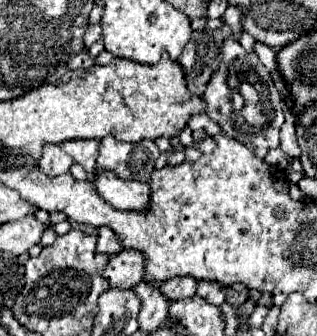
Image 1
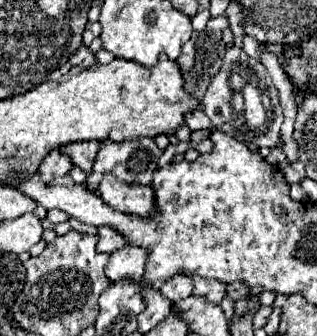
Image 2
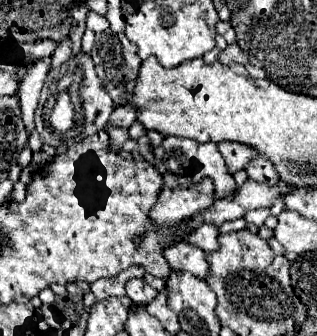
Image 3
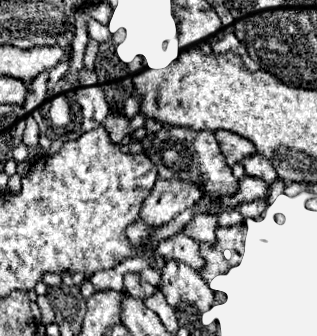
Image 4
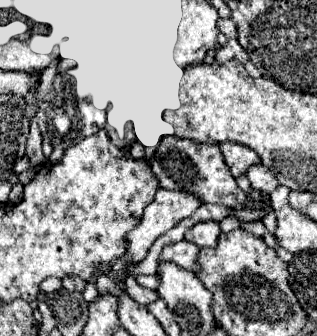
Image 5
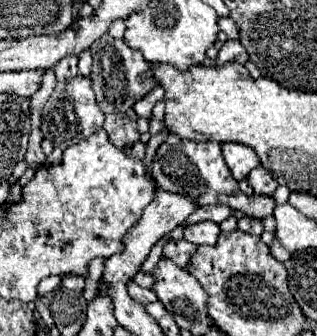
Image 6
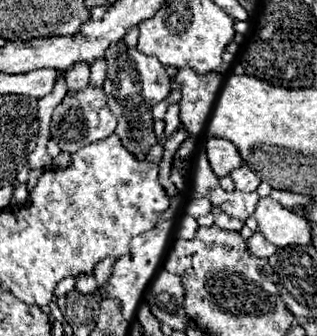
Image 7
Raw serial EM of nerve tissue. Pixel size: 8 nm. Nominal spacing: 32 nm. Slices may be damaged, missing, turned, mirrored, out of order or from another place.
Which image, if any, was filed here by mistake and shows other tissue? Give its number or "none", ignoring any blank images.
none

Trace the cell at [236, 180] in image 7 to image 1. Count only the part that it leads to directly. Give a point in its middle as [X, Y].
[54, 162]

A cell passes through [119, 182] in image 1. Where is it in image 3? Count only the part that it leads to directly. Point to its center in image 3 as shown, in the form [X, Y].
[174, 205]

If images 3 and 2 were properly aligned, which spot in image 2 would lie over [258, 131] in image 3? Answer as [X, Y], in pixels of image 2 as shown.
[58, 131]

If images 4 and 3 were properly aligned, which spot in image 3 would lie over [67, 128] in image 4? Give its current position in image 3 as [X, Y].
[69, 134]

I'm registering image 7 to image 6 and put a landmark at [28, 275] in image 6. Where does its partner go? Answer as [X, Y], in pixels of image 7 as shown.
[42, 278]

